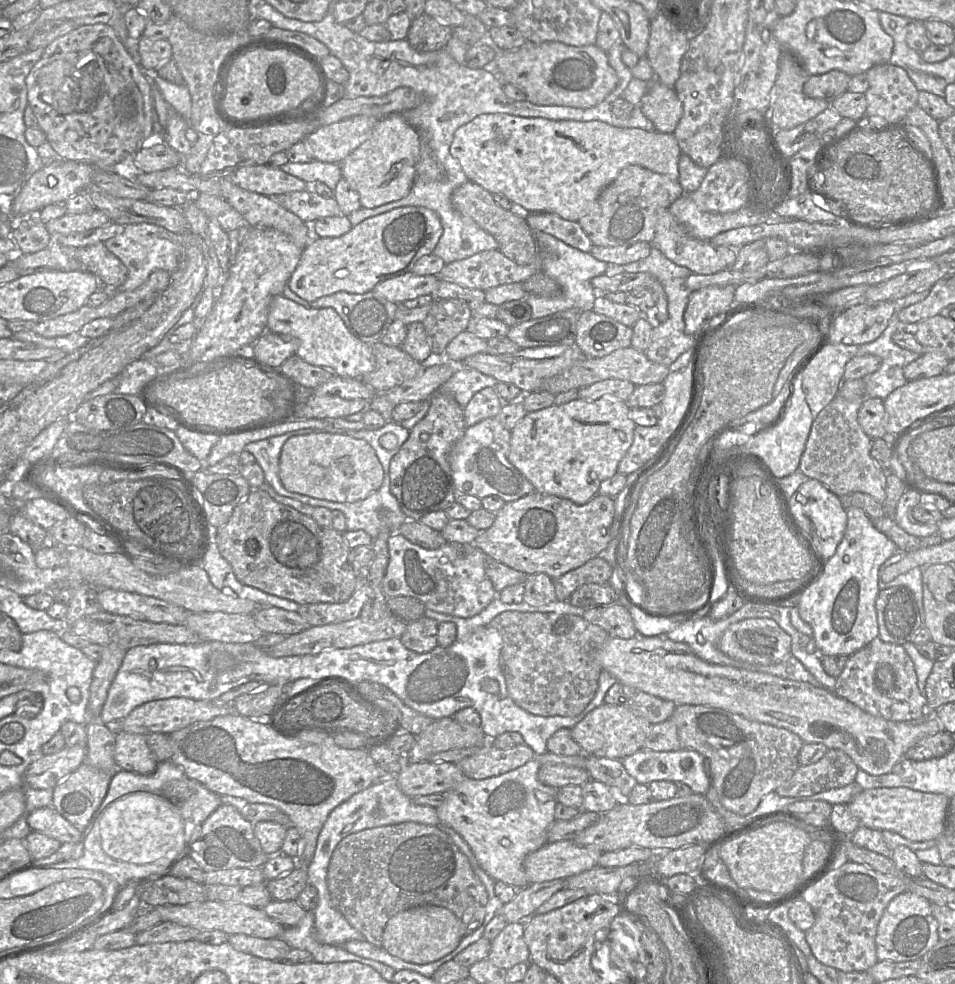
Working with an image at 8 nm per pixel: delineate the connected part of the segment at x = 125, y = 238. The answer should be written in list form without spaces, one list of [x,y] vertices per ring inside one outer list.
[[[129,224],[119,234],[105,241],[104,245],[128,270],[128,277],[120,289],[132,291],[141,286],[157,270],[172,273],[177,269],[184,248],[184,236],[154,224]]]

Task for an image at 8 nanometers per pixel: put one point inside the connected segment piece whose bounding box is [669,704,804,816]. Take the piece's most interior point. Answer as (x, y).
(748, 759)

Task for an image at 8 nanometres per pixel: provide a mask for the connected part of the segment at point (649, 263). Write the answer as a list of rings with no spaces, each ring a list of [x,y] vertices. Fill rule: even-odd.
[[[652,247],[649,256],[645,259],[626,265],[607,264],[607,266],[606,276],[613,276],[624,272],[647,272],[655,276],[660,282],[673,278],[687,279],[693,273],[688,268],[677,265],[654,247]]]

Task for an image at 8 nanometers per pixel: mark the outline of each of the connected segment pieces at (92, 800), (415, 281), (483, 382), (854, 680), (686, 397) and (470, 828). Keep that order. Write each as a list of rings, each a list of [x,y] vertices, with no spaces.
[[[84,762],[53,788],[52,806],[83,831],[104,800],[113,775]]]
[[[413,271],[382,281],[373,291],[390,302],[402,305],[420,296],[433,296],[440,281],[438,275],[416,275]]]
[[[455,365],[454,374],[439,390],[450,394],[464,408],[474,394],[483,388],[495,387],[497,383],[497,379],[478,370],[464,365]]]
[[[878,636],[848,657],[842,673],[836,678],[834,693],[873,716],[894,722],[926,720],[935,712],[928,706],[925,695],[918,689],[914,663],[903,646],[884,642]]]
[[[691,361],[683,370],[670,371],[663,382],[666,391],[661,402],[664,415],[658,419],[658,425],[666,433],[666,441],[681,424],[688,411],[693,383],[694,365]]]
[[[538,758],[504,774],[485,779],[465,778],[445,793],[443,803],[436,808],[441,825],[456,830],[469,844],[480,867],[495,881],[502,881],[517,889],[529,884],[524,870],[525,857],[548,843],[548,831],[556,820],[557,789],[543,784],[538,777],[541,767]]]

